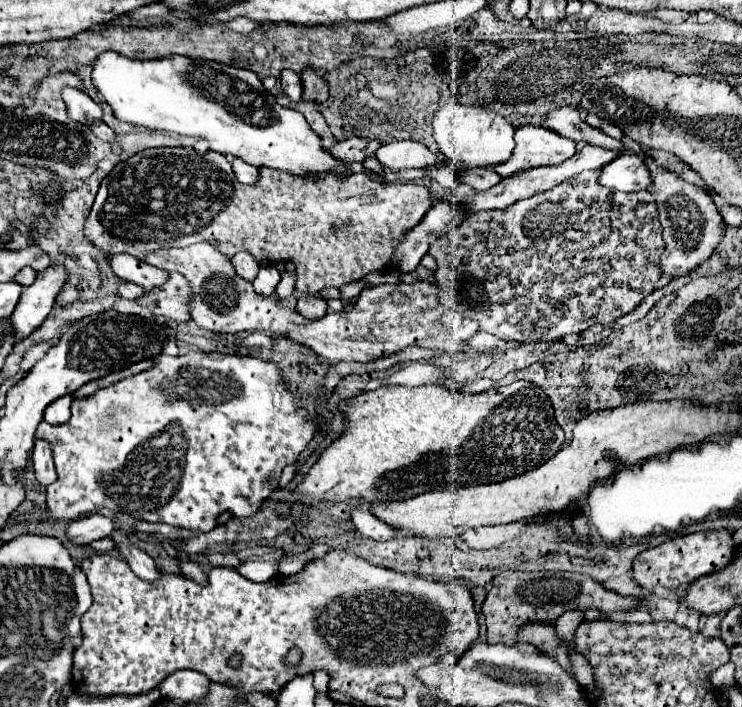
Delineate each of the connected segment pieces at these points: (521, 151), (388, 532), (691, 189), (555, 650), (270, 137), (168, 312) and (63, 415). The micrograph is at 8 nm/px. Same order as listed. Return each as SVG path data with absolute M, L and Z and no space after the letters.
M522 126L516 130L514 140L516 148L512 158L496 166L496 172L502 178L512 178L522 170L538 166L556 166L576 152L576 144L572 140L542 126Z
M356 508L352 512L352 522L356 526L356 530L372 540L390 540L394 538L394 534L398 534L398 530L394 530L394 526L386 526L386 522L374 518L374 514L370 514L370 510L366 508Z
M648 152L642 154L646 166L650 166L652 174L652 196L658 208L658 220L662 224L662 238L664 238L664 254L660 258L662 274L674 278L682 278L696 270L700 264L704 264L714 250L718 248L722 236L724 236L724 222L720 216L718 206L712 202L710 192L706 188L700 188L696 184L690 184L682 178L678 178L674 172L664 170L658 166Z
M534 622L532 626L530 624L522 626L522 630L520 630L520 642L530 642L530 644L538 646L540 652L552 656L572 676L572 664L570 664L568 652L564 650L564 644L556 636L552 624L536 624Z
M106 52L94 62L92 82L98 88L98 94L112 106L114 116L122 122L168 134L206 138L210 142L210 148L220 154L234 154L236 158L242 158L256 168L266 166L298 178L334 174L344 180L352 174L344 162L332 158L332 154L322 146L322 138L310 128L306 118L296 110L280 106L276 98L264 90L260 78L250 70L208 60L192 60L184 56L174 56L172 60L130 60L118 52Z
M178 272L170 274L170 280L154 290L148 290L138 302L146 308L150 308L152 314L166 316L170 320L176 320L178 324L184 324L190 320L190 282Z
M64 396L64 398L58 398L58 402L52 402L46 408L44 422L48 422L48 424L64 424L64 422L68 422L68 418L70 418L70 402L72 402L72 396Z

